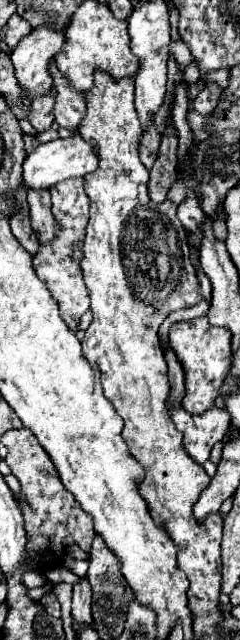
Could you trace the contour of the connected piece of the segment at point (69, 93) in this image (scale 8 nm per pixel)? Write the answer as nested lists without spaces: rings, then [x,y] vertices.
[[[50,62],[48,72],[54,78],[52,88],[56,90],[56,104],[54,104],[54,110],[52,110],[54,118],[62,128],[68,128],[74,134],[78,134],[78,130],[76,130],[78,122],[82,120],[82,114],[86,112],[84,94],[74,90],[70,80],[56,68],[54,62]]]

